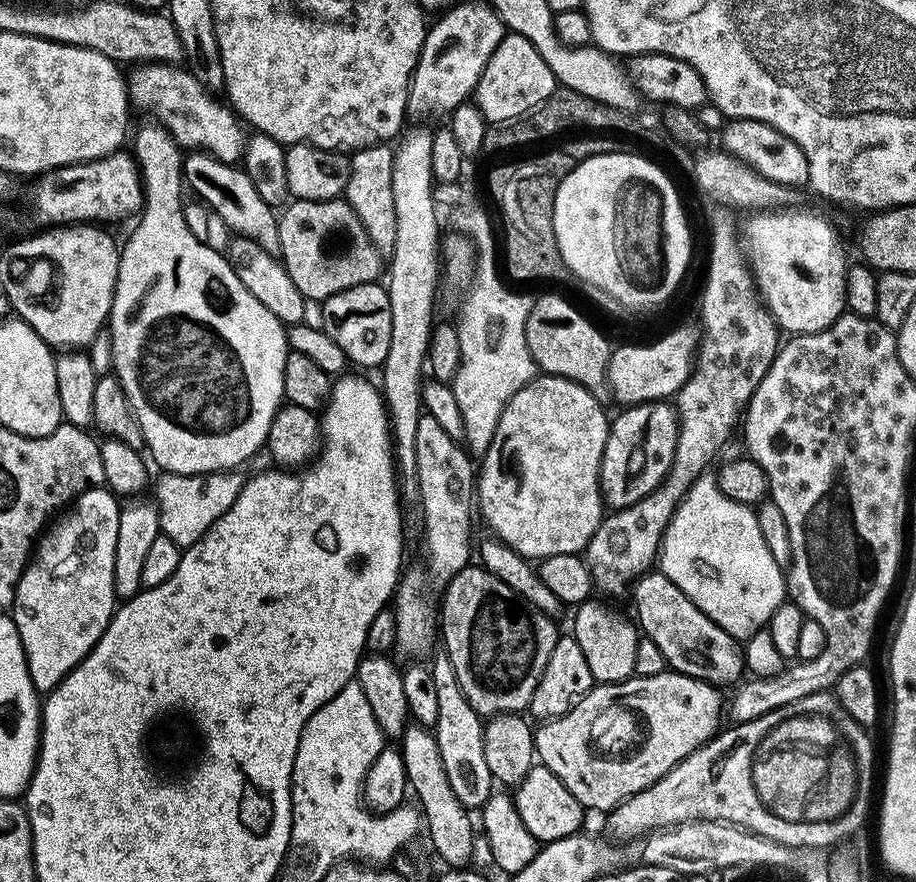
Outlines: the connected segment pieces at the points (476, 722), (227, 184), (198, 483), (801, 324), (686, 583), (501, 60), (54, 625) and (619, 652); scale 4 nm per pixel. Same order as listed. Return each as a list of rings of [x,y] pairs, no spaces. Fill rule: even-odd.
[[[437,651],[431,660],[434,690],[438,694],[438,718],[434,721],[434,735],[438,742],[438,754],[442,754],[446,778],[450,778],[450,790],[454,790],[454,798],[458,798],[464,808],[483,809],[494,791],[490,766],[486,766],[485,721],[474,710],[474,706],[466,702],[466,694],[462,694],[462,686],[458,686],[458,674],[454,674],[454,666],[448,653]]]
[[[192,150],[185,155],[182,180],[220,215],[221,222],[232,231],[232,234],[253,240],[270,253],[279,253],[277,213],[262,200],[261,195],[254,188],[254,182],[243,167],[222,162],[216,156],[211,156],[209,152]]]
[[[229,470],[227,472],[209,472],[202,476],[183,476],[177,472],[164,472],[156,480],[156,496],[154,503],[160,510],[160,531],[183,550],[197,543],[205,532],[209,531],[222,517],[241,499],[240,491],[246,488],[246,476],[243,471]]]
[[[797,206],[781,207],[775,211],[757,211],[747,218],[748,225],[742,232],[742,248],[746,253],[747,263],[750,265],[752,279],[754,281],[755,291],[760,293],[760,298],[764,302],[764,307],[772,315],[776,322],[777,329],[788,331],[788,334],[803,334],[806,332],[820,332],[823,328],[829,328],[839,316],[845,315],[846,309],[844,304],[844,295],[846,294],[847,272],[850,260],[844,257],[844,248],[840,245],[840,236],[832,229],[832,224],[824,216],[819,216],[816,212],[811,212],[808,208],[796,208]]]
[[[712,474],[699,476],[676,507],[660,544],[658,568],[738,642],[763,629],[774,610],[786,603],[785,569],[770,554],[755,511],[726,498]]]
[[[506,34],[477,82],[474,103],[489,125],[501,124],[539,108],[556,93],[557,87],[554,74],[534,46],[522,36]]]
[[[104,486],[92,488],[73,500],[67,511],[41,535],[34,555],[18,582],[16,602],[10,609],[10,615],[16,621],[16,629],[28,659],[28,673],[37,693],[47,694],[55,690],[64,677],[86,659],[89,650],[98,642],[100,633],[106,630],[112,620],[118,604],[114,595],[112,559],[114,546],[118,542],[118,518],[122,507],[121,501],[116,500],[119,500],[117,493]],[[95,588],[96,596],[84,596]]]
[[[589,598],[577,605],[574,622],[570,628],[572,635],[582,648],[582,654],[589,663],[590,672],[597,683],[616,683],[634,674],[634,659],[640,634],[637,625],[616,609]]]

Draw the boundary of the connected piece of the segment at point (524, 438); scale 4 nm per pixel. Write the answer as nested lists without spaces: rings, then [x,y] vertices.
[[[547,374],[537,375],[502,410],[498,418],[498,426],[490,446],[482,453],[481,462],[478,464],[478,479],[474,488],[478,493],[478,512],[484,515],[484,520],[493,528],[495,539],[501,540],[506,546],[510,546],[520,556],[532,562],[539,562],[546,556],[554,554],[580,554],[587,549],[590,538],[594,530],[598,530],[601,520],[606,515],[606,505],[600,496],[600,463],[602,462],[602,450],[606,446],[608,437],[608,425],[610,423],[609,413],[604,413],[605,405],[601,401],[595,400],[588,391],[573,380],[567,380],[561,376],[550,376]]]

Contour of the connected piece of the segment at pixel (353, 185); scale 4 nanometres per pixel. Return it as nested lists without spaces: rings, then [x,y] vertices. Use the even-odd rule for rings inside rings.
[[[387,143],[371,144],[369,148],[357,148],[351,153],[348,165],[348,205],[358,214],[362,226],[366,226],[366,234],[370,234],[370,242],[381,254],[391,253],[395,246],[397,223],[393,199],[393,149]]]

